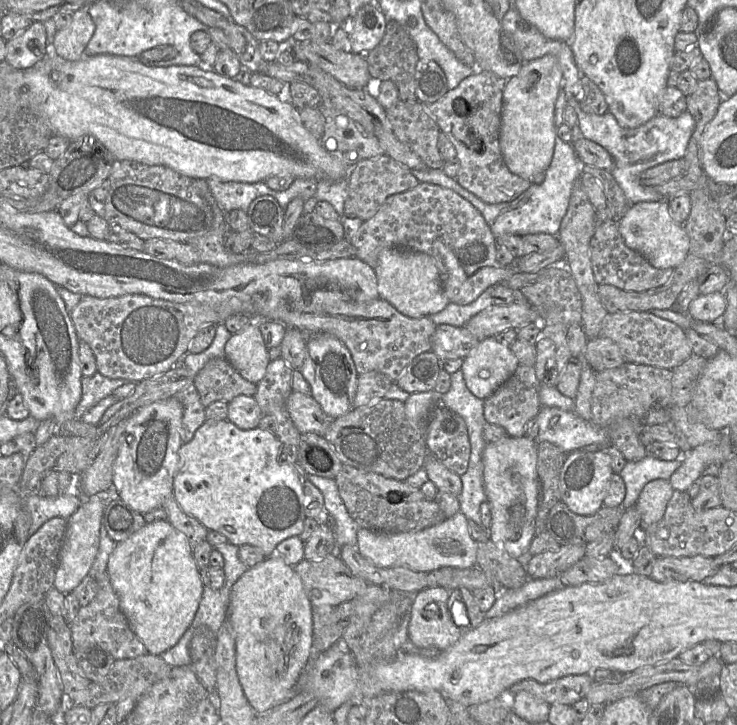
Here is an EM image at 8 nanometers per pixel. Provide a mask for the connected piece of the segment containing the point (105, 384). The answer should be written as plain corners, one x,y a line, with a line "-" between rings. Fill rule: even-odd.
98,371
90,377
82,376
82,396
75,409
75,417
80,419
85,412
97,405
102,399
111,396
118,387
126,383
127,381
124,379
110,379

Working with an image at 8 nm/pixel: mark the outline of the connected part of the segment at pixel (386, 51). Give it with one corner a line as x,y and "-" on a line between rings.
394,20
387,21
385,34
380,43
368,53
365,53
365,57
368,63
368,69
371,77
375,78
373,82
380,82
391,80
394,82
399,91
399,99
401,101
417,101
415,89
415,69
416,64
419,61
417,54
417,46
413,39
410,37
406,29

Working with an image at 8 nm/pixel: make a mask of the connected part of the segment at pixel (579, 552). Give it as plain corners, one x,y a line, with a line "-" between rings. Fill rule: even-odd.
565,545
557,552
531,556
525,565
530,579
554,578
585,557
586,545

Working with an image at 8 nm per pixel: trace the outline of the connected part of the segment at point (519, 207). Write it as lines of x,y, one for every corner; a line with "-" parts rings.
557,136
552,161
544,172
544,181
540,184
531,183
531,186
517,199
511,202
498,204
483,202
474,194
463,188
456,179
448,177
442,169
414,169
411,170
411,173
419,183
430,183
442,186
452,190
467,200
481,213
495,238
499,238
503,235
517,235
522,237
524,235
538,233
557,236
562,219
568,210
574,185
582,174
581,165
582,163
578,159
572,144
564,142

